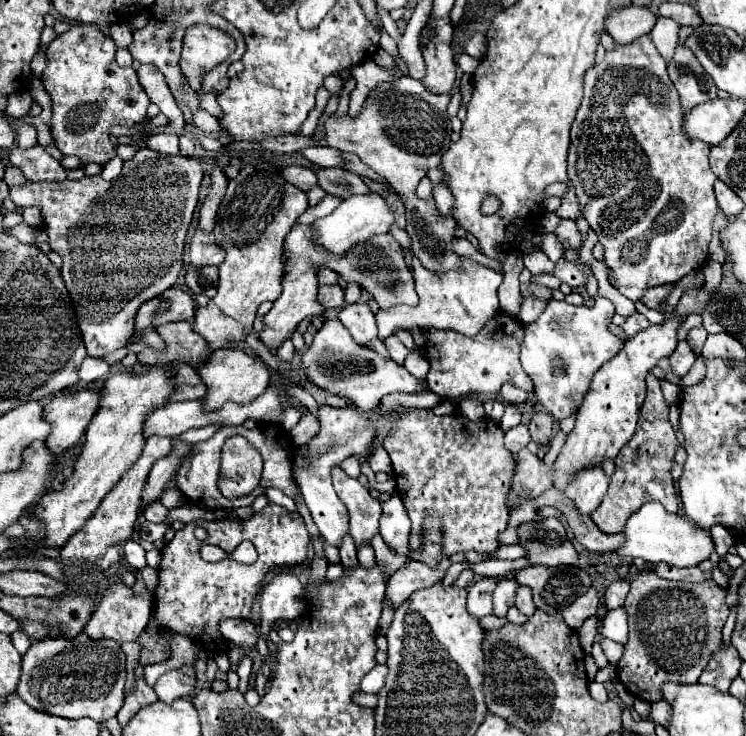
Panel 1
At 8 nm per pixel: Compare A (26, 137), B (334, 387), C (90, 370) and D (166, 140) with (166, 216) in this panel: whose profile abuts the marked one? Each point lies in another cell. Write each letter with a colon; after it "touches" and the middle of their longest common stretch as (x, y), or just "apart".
A: apart
B: apart
C: touches (94, 357)
D: touches (161, 152)

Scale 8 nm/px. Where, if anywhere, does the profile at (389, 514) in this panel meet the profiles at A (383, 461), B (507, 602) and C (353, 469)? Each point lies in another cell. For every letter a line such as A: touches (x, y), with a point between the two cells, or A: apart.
A: apart
B: apart
C: apart

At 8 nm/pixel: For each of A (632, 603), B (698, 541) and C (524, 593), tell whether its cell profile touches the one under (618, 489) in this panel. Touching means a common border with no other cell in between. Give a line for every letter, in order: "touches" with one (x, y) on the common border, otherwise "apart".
A: apart
B: touches (646, 503)
C: apart

